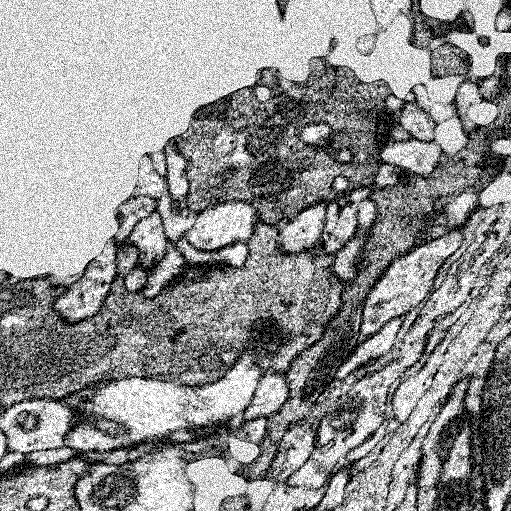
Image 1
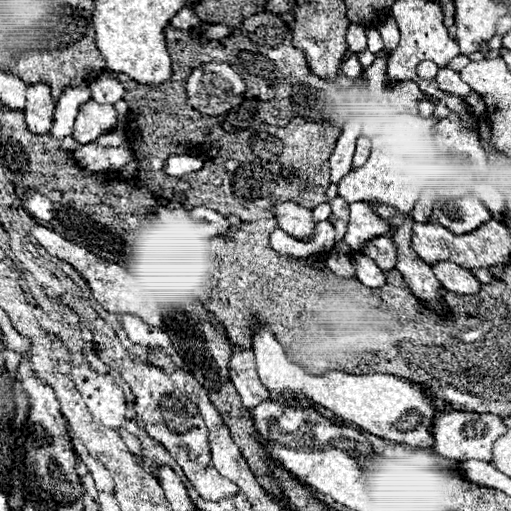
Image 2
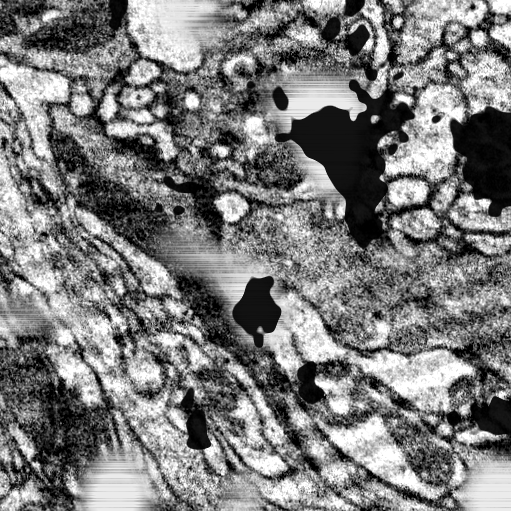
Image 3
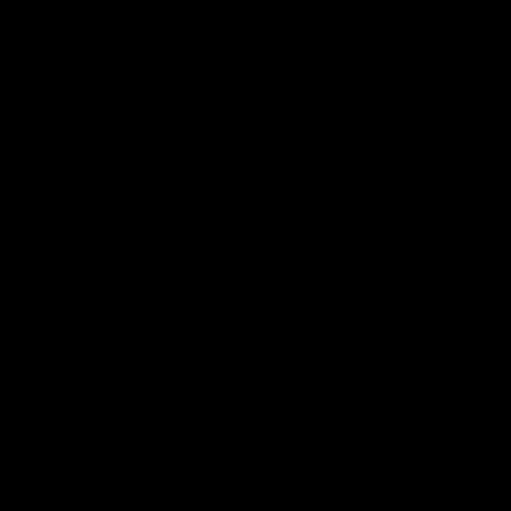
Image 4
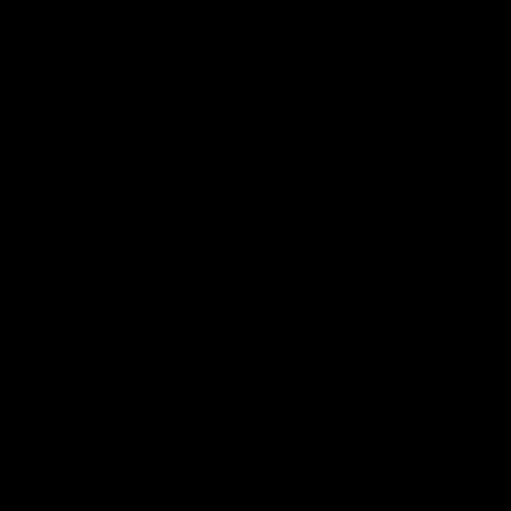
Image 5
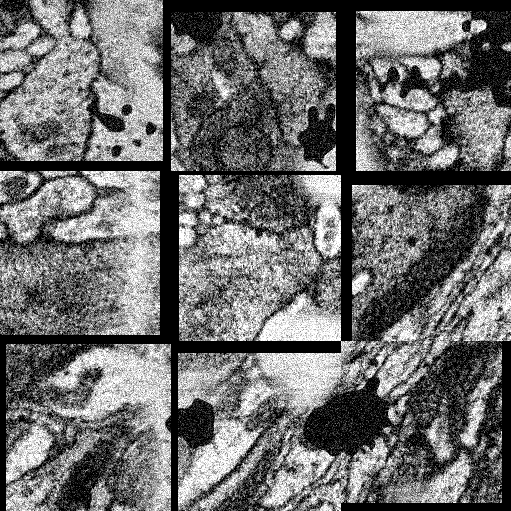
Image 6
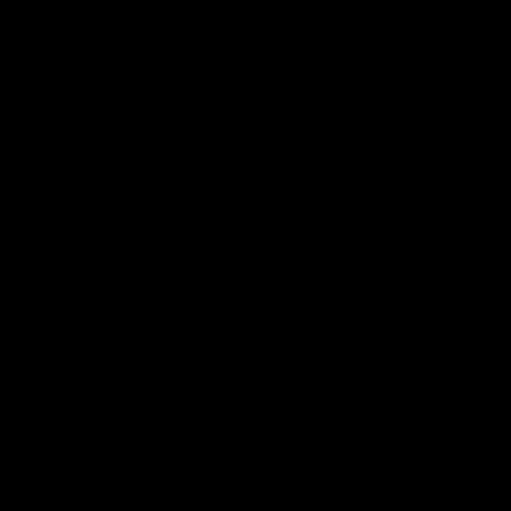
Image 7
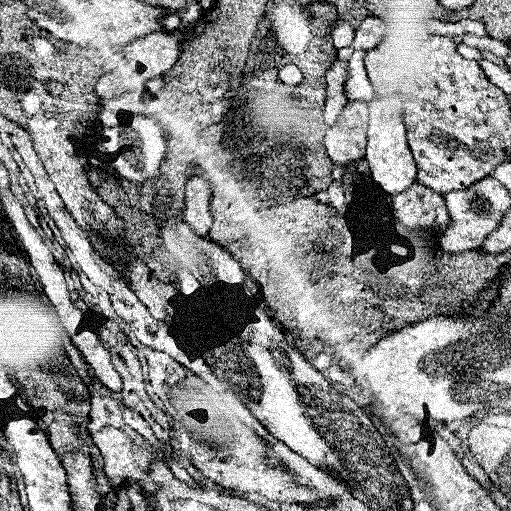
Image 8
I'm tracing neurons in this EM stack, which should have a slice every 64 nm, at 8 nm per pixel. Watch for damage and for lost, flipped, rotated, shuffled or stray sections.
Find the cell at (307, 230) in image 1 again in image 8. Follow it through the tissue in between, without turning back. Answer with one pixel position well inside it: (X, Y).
(198, 197)

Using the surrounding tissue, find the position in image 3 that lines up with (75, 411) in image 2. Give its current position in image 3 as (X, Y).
(118, 395)

